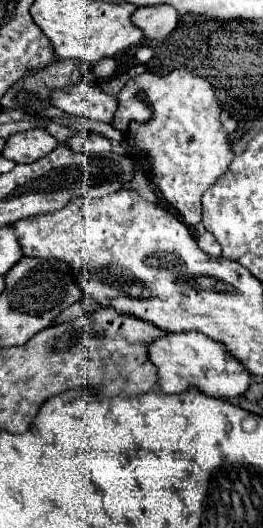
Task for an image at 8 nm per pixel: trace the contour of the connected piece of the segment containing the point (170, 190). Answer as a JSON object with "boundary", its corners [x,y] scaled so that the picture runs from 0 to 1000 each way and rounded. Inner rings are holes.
{"boundary":[[[677,131],[677,142],[593,142],[563,138],[563,150],[517,150],[540,153],[525,165],[555,176],[555,191],[578,203],[578,225],[555,233],[502,229],[490,239],[490,263],[529,271],[490,271],[517,290],[555,290],[578,320],[578,343],[593,354],[624,366],[631,381],[692,407],[692,415],[715,426],[760,422],[760,377],[768,366],[814,350],[814,343],[867,320],[882,305],[882,282],[867,271],[867,256],[844,244],[837,233],[837,195],[829,184],[791,153],[768,146],[722,142],[707,131]]]}

